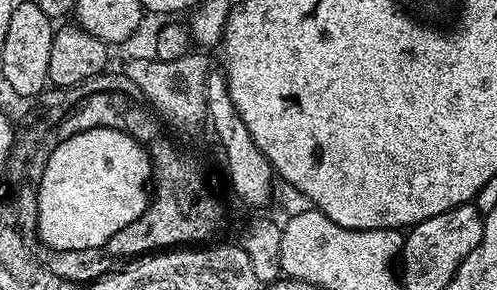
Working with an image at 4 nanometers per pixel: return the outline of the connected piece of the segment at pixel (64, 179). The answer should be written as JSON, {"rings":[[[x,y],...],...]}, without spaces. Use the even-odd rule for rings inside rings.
{"rings":[[[95,127],[94,129],[86,129],[66,141],[56,143],[53,148],[53,151],[48,155],[48,160],[44,163],[44,172],[39,172],[38,175],[39,187],[36,191],[36,234],[39,242],[44,242],[49,252],[72,249],[94,249],[95,247],[107,248],[109,246],[110,237],[114,237],[114,233],[118,230],[125,230],[126,225],[130,225],[130,221],[138,221],[138,217],[142,217],[142,213],[148,207],[150,202],[150,184],[154,179],[152,174],[152,162],[148,156],[148,150],[140,140],[134,138],[132,135],[126,134],[126,132],[119,127]]]}

